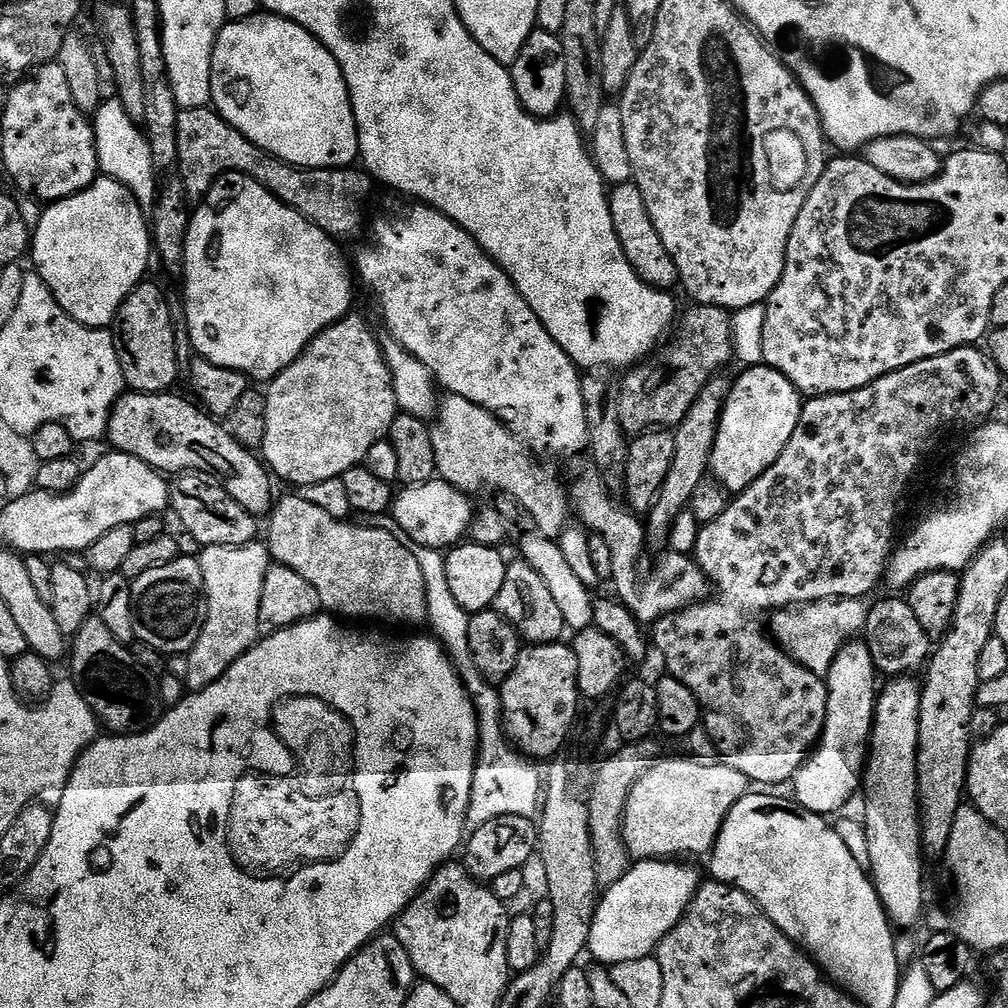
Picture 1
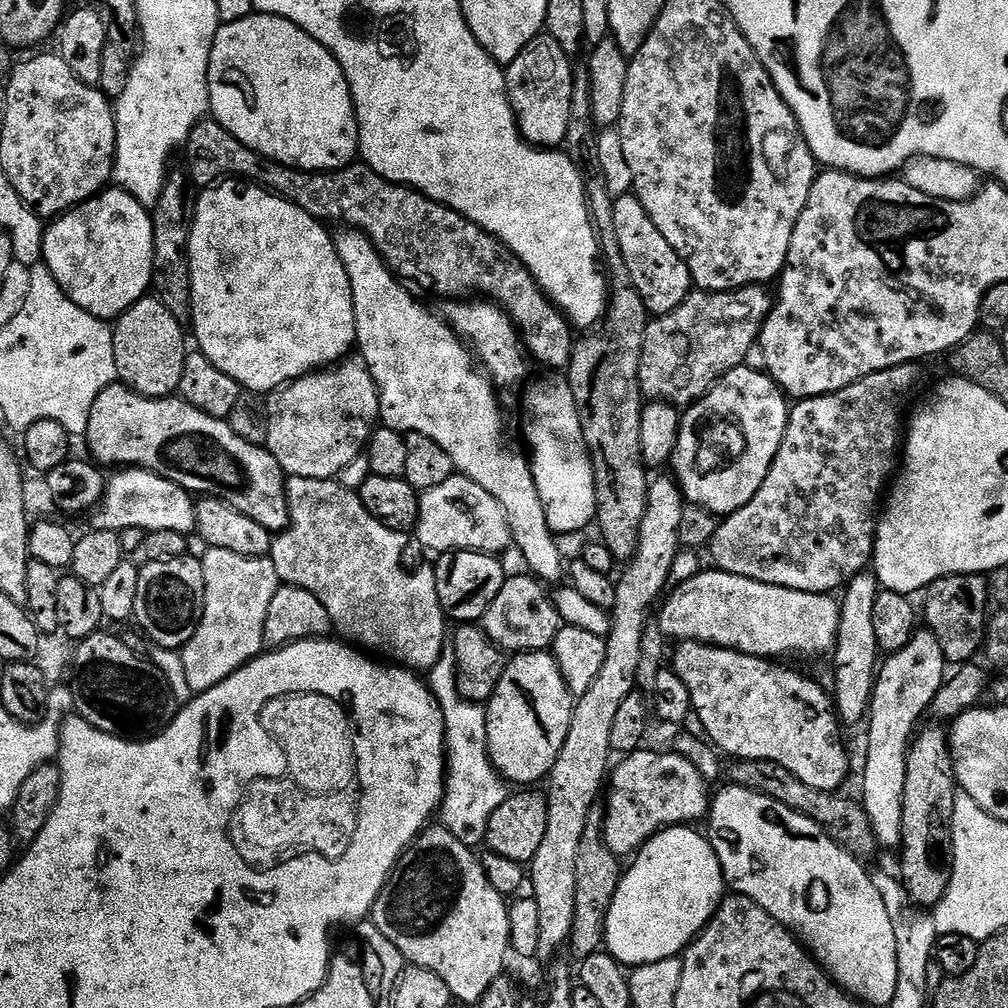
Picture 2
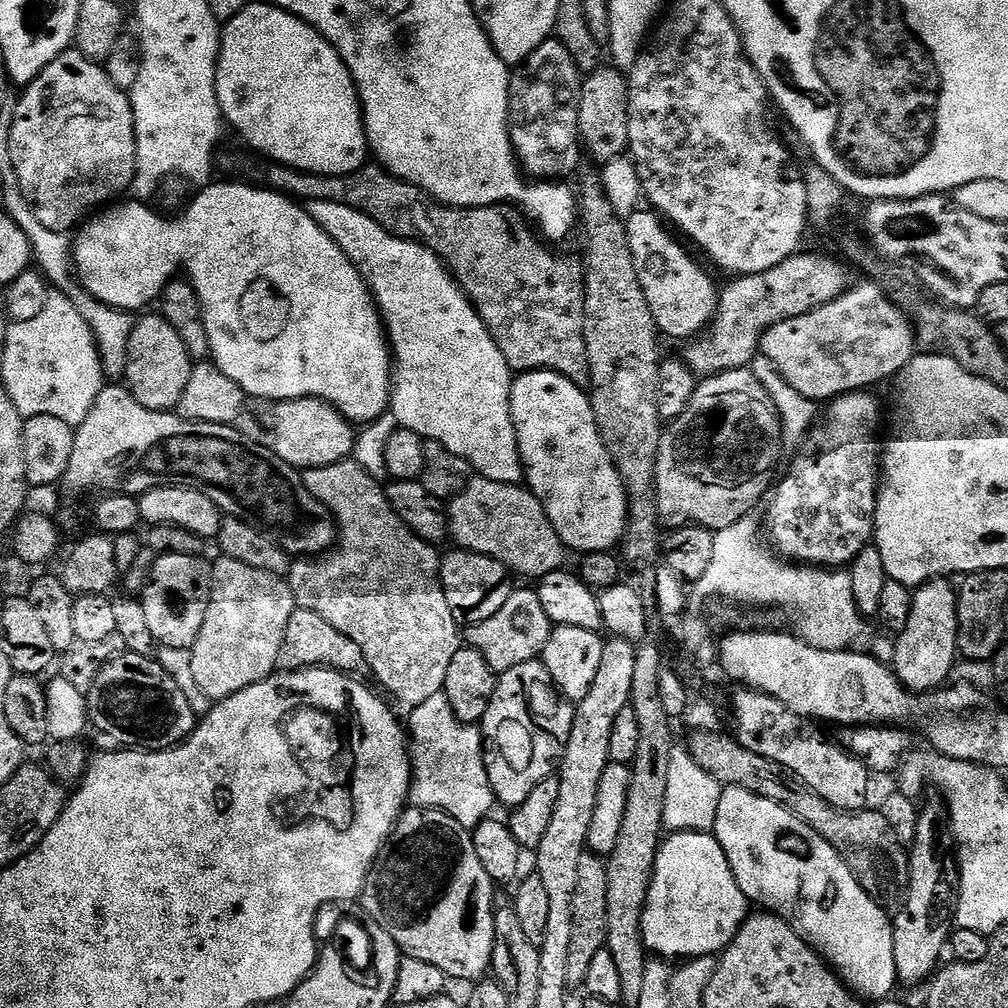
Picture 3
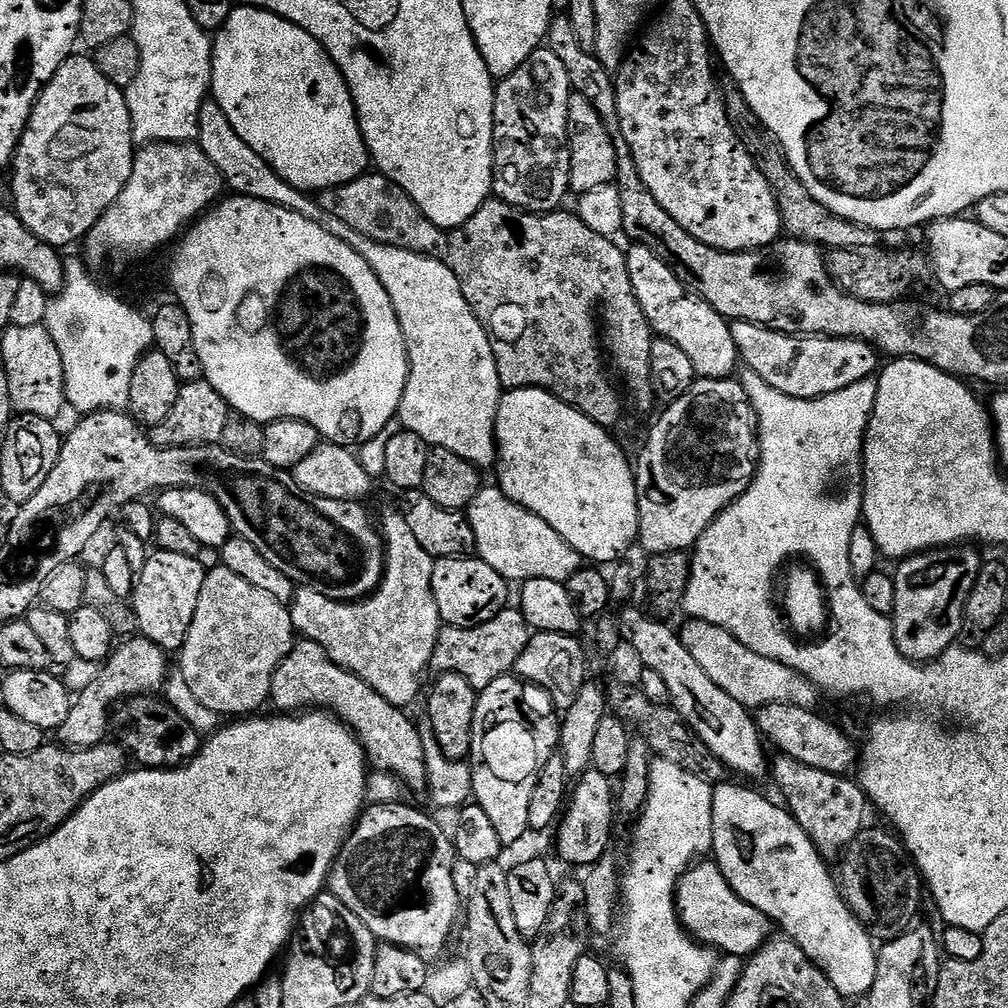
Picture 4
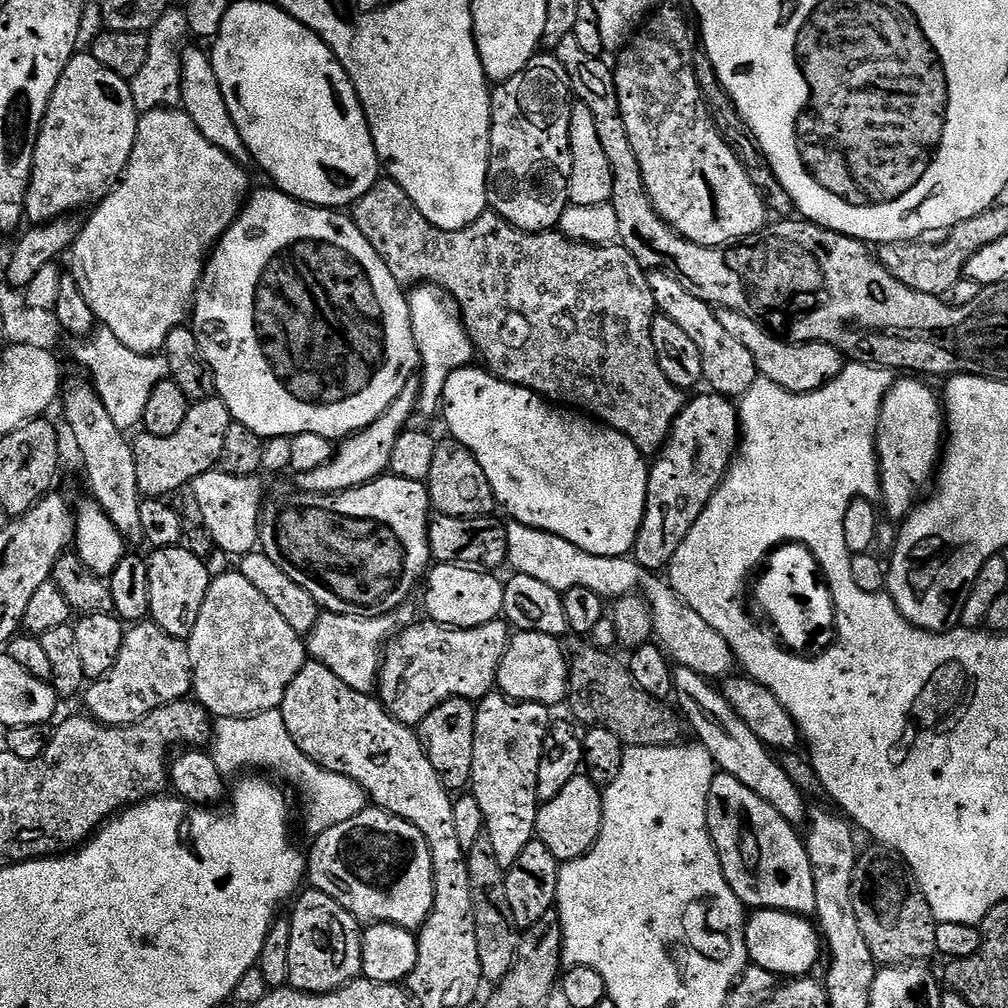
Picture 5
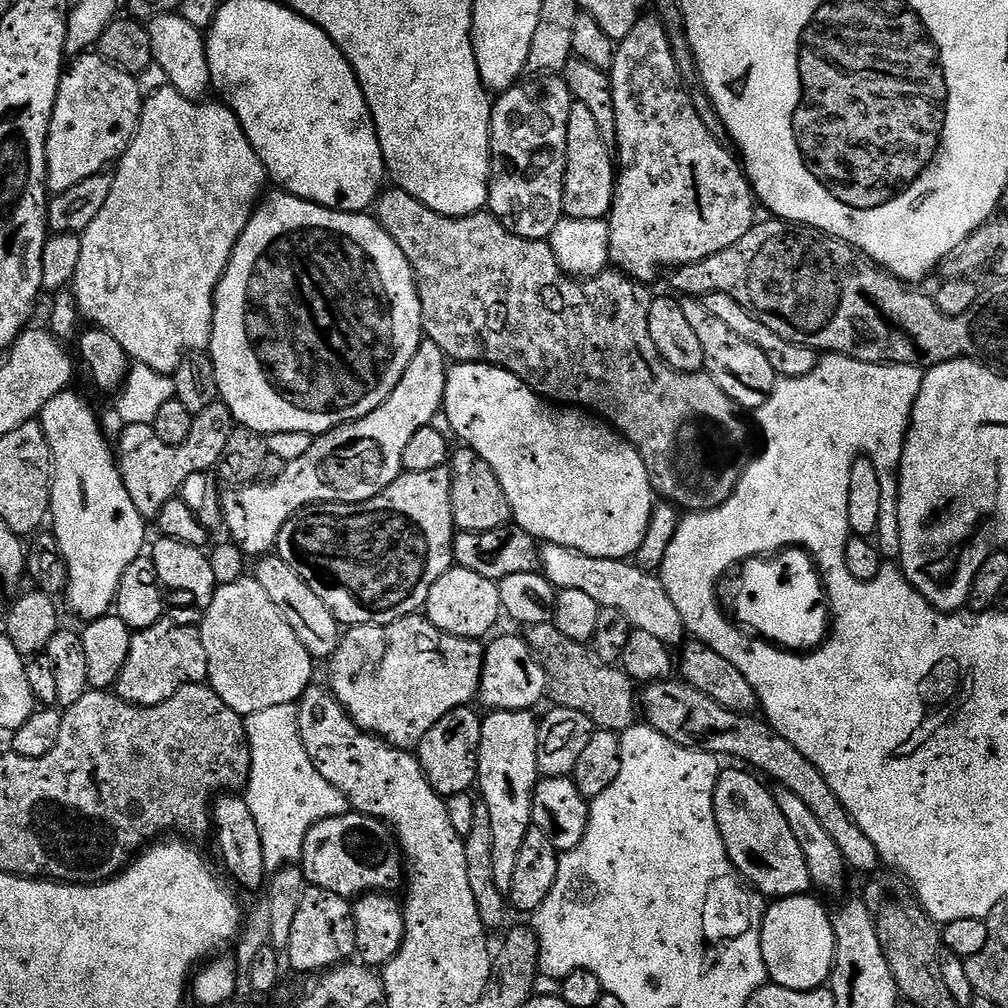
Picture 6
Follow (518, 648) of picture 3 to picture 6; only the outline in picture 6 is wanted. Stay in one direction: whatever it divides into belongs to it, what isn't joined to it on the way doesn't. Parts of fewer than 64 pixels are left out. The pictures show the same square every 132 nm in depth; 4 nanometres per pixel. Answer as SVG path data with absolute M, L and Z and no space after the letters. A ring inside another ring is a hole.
M420 614L389 624L357 624L341 635L336 653L327 661L326 684L348 717L363 732L370 732L396 748L416 750L422 738L426 738L428 731L442 722L450 710L471 705L477 699L485 651L480 640L446 634Z

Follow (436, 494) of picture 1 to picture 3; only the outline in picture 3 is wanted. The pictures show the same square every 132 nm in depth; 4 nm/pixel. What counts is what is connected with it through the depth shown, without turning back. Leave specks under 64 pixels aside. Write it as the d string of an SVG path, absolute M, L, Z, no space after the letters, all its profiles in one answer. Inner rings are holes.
M472 478L465 483L457 496L452 497L447 505L446 524L450 536L457 540L459 547L465 552L477 552L483 556L491 556L493 560L520 576L539 578L553 571L552 559L556 556L558 541L555 532L546 523L544 508L535 496L523 487L514 484L499 484L483 478Z

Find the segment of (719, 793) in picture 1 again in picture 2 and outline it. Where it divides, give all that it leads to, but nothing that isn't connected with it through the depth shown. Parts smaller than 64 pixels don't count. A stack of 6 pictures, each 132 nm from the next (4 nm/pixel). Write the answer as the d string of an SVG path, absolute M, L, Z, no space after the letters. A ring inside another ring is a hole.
M641 750L638 752L629 752L623 757L624 760L620 765L613 767L610 772L610 783L606 788L606 800L608 796L608 804L604 808L604 844L616 855L617 858L625 858L624 856L631 857L633 854L640 851L644 847L644 843L647 840L652 839L657 832L662 828L674 828L677 826L692 826L697 822L695 820L703 821L708 815L708 810L710 807L710 788L709 781L702 778L702 774L698 774L698 770L694 766L694 762L690 762L685 758L677 754L675 751L669 750L669 752L648 752L649 750Z

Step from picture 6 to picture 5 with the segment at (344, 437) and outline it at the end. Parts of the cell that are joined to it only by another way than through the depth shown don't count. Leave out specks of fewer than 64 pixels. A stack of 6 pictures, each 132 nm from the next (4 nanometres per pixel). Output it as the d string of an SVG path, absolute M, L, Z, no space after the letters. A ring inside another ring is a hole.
M410 382L398 394L398 398L392 405L381 414L368 428L363 428L360 432L354 432L347 437L333 451L332 458L322 467L313 472L302 472L295 477L295 487L302 492L345 492L351 488L357 488L363 484L377 480L379 476L385 475L392 467L392 455L394 454L394 444L401 432L405 431L408 419L412 416L412 411L417 411L420 402L420 384ZM223 470L202 474L190 485L191 499L198 506L204 528L212 536L212 543L229 558L247 556L260 544L262 509L266 503L264 488L256 476L235 476Z

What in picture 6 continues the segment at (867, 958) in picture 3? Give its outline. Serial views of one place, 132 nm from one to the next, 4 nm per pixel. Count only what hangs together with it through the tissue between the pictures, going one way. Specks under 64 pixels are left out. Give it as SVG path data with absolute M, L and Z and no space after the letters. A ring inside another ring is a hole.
M725 767L714 790L714 814L730 862L745 881L765 898L805 895L813 887L813 882L810 878L810 870L806 870L806 858L802 858L802 846L798 846L798 838L794 838L786 818L782 818L782 810L778 810L775 795L770 788L768 792L769 785L759 784L755 780L757 777L751 771L743 771Z

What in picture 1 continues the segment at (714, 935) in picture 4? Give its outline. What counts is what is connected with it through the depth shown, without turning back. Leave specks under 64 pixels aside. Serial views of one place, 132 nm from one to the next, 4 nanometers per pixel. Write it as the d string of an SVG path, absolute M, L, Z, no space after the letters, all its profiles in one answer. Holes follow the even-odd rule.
M642 860L633 863L628 872L616 884L611 884L599 897L594 914L594 924L590 926L588 952L593 961L604 966L611 966L618 962L634 962L638 958L646 958L655 953L657 946L678 926L684 917L688 904L696 896L696 889L702 883L702 877L692 868L687 868L684 862L669 862L667 860Z

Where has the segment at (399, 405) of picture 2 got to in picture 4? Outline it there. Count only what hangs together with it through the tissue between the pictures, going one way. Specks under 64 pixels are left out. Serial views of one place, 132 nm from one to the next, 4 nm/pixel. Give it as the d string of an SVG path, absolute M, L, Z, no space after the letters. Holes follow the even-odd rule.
M206 102L202 106L198 143L201 150L210 158L210 162L214 162L214 166L218 166L218 170L224 175L227 187L232 188L231 191L235 195L249 196L262 202L277 204L283 208L301 212L303 216L311 220L323 221L325 219L324 209L309 193L290 186L290 182L283 180L262 157L254 154L254 150L250 150L250 146L246 146L246 142L242 142L242 138L238 138L234 126L230 126L230 118L226 118L222 106L218 106L214 102ZM329 219L326 227L347 240L348 245L358 250L362 258L366 258L368 265L378 274L386 294L390 294L390 302L394 306L408 347L408 381L398 413L403 427L418 434L418 438L425 440L432 448L450 450L458 454L458 458L466 458L466 462L475 464L481 470L487 470L491 464L493 467L498 460L496 415L502 385L498 378L492 339L466 302L456 275L435 256L423 256L398 246L379 244L378 241L363 236L361 232L352 231L352 228L343 224L341 220Z

